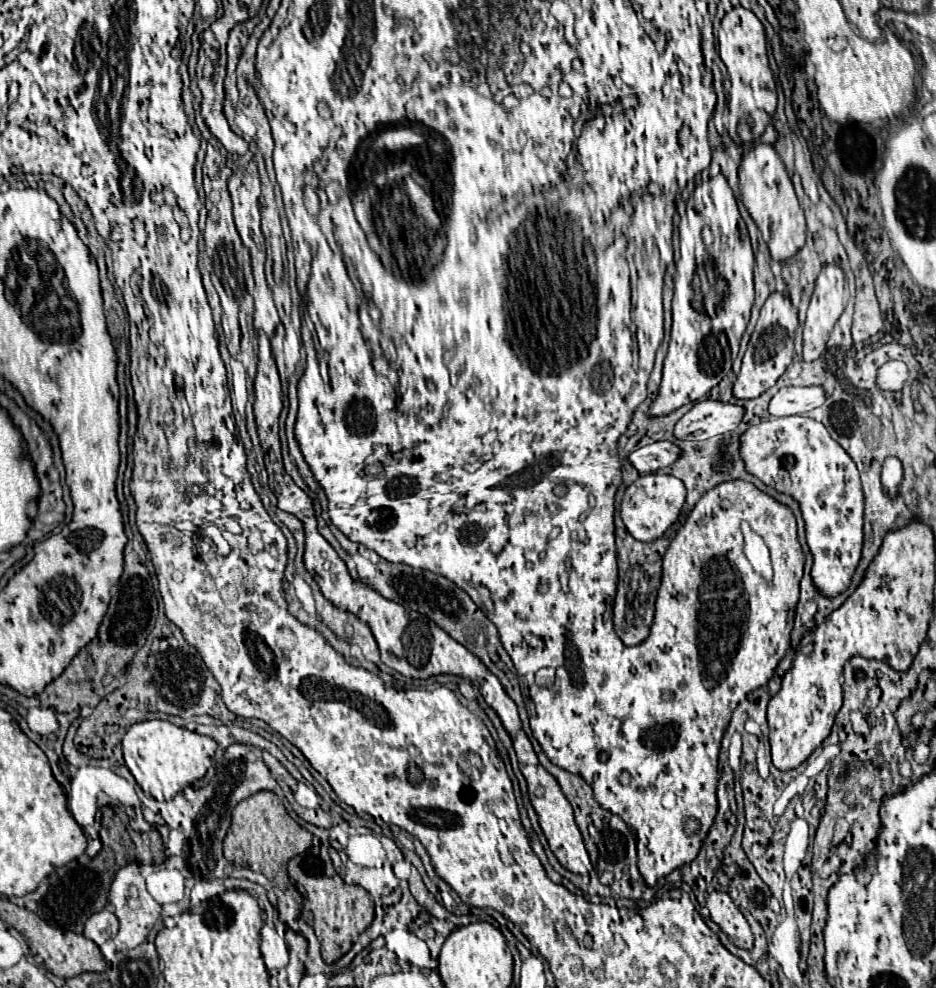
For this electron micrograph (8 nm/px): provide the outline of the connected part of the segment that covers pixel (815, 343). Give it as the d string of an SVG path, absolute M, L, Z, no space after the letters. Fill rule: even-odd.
M825 266L817 278L815 292L803 326L803 360L813 362L825 352L827 338L845 308L845 276L839 266Z

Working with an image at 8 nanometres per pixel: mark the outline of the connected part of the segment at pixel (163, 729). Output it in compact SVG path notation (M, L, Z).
M145 720L133 724L123 736L123 758L131 774L143 792L159 802L171 800L183 788L201 780L207 768L213 764L211 754L215 754L217 742L209 736L201 736L187 728L179 728L165 720Z

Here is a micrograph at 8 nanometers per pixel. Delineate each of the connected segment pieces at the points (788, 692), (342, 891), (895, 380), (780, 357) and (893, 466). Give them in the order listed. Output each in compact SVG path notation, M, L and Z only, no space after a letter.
M821 624L813 632L803 636L801 644L797 646L793 668L783 676L783 684L777 696L769 700L767 722L769 722L771 756L775 768L783 772L797 768L801 762L805 762L811 756L815 748L821 746L821 742L831 732L835 714L843 704L841 676L849 660L845 660L843 656L823 656L819 634L821 634Z
M315 842L303 854L297 854L289 860L289 876L295 888L303 896L303 920L315 930L321 942L321 954L327 964L337 962L343 954L347 954L359 934L373 922L375 916L374 903L365 888L349 886L341 880L341 876L333 870L331 858L321 858L321 844Z
M889 360L877 370L877 388L885 392L893 392L893 400L901 402L901 390L909 376L905 362Z
M773 292L761 308L757 326L751 334L747 352L743 356L741 372L733 386L733 394L737 398L757 398L779 380L779 376L787 370L787 366L793 360L793 354L795 354L793 352L793 336L795 336L797 326L799 326L797 308L791 304L789 296L785 292Z
M889 456L883 462L883 470L881 470L881 484L885 488L885 494L889 498L897 498L899 496L899 484L903 480L903 468L901 468L901 460Z

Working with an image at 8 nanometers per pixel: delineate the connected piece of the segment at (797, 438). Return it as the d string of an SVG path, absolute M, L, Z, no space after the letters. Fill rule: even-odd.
M785 416L771 418L757 426L751 426L741 436L741 456L745 460L747 472L757 476L765 486L775 488L781 494L789 494L803 512L807 544L813 554L811 578L815 588L827 596L835 598L849 588L851 576L861 560L863 552L863 490L859 480L859 470L851 456L831 438L827 428L807 416Z

